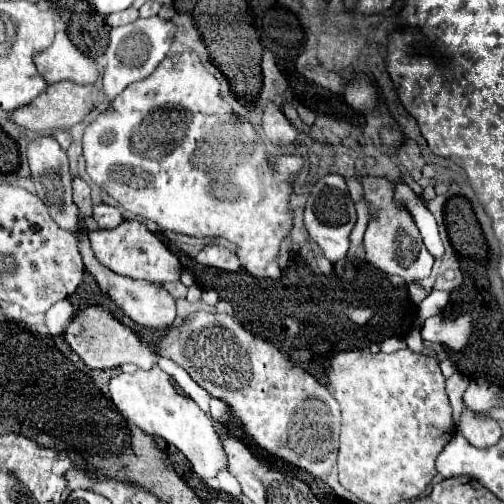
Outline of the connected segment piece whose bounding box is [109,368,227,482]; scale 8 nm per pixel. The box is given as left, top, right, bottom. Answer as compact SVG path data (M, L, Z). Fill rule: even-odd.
M161 368L151 370L137 370L133 374L119 374L109 382L111 398L117 406L117 410L127 416L129 422L137 424L143 432L151 436L161 436L169 444L177 446L187 460L193 464L195 474L203 482L211 482L217 478L219 468L227 468L225 450L219 444L219 438L209 422L209 418L203 414L203 410L189 398L177 392L173 386L173 380L167 372Z

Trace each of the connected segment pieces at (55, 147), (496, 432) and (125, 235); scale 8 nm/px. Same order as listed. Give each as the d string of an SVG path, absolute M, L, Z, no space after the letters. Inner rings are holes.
M39 136L39 140L33 140L27 146L27 158L39 198L43 198L43 202L49 204L49 212L57 220L57 224L75 234L75 204L71 198L71 172L67 152L59 146L59 142L53 136Z
M463 412L461 416L461 426L459 432L475 446L475 448L489 448L497 444L501 438L501 428L495 420L485 420L485 418L475 418L471 412Z
M123 220L115 228L91 230L89 240L91 240L97 260L117 274L137 278L137 280L147 280L153 284L165 284L165 282L179 280L181 264L177 256L153 232L149 232L143 222Z

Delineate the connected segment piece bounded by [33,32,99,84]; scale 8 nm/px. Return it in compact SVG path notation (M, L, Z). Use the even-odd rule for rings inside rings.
M57 32L53 44L47 50L37 52L33 56L33 62L39 74L49 80L49 84L65 78L83 84L93 84L99 76L97 64L85 54L81 54L65 32Z

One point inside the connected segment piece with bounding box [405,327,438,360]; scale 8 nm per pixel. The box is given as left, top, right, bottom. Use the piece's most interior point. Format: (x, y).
(413, 338)

